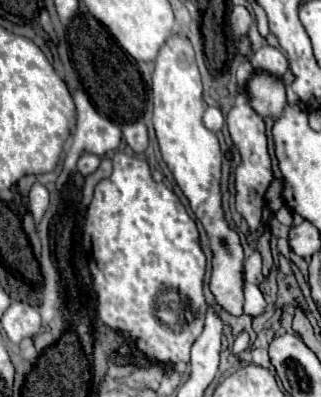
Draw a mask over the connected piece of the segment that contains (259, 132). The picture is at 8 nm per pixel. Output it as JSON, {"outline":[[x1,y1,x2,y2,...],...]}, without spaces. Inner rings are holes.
{"outline":[[240,94,234,102,234,108,228,112,228,130,232,136,232,142,236,144,238,152,240,152,240,166,236,168,234,176,236,176,236,210,246,218,248,226,252,230,256,230,260,226,262,220,262,206,264,206,264,194,273,180,272,168,270,168,270,156,268,156,268,140,266,140,266,128,264,128,264,120,262,116,258,116,248,100,246,94]]}

